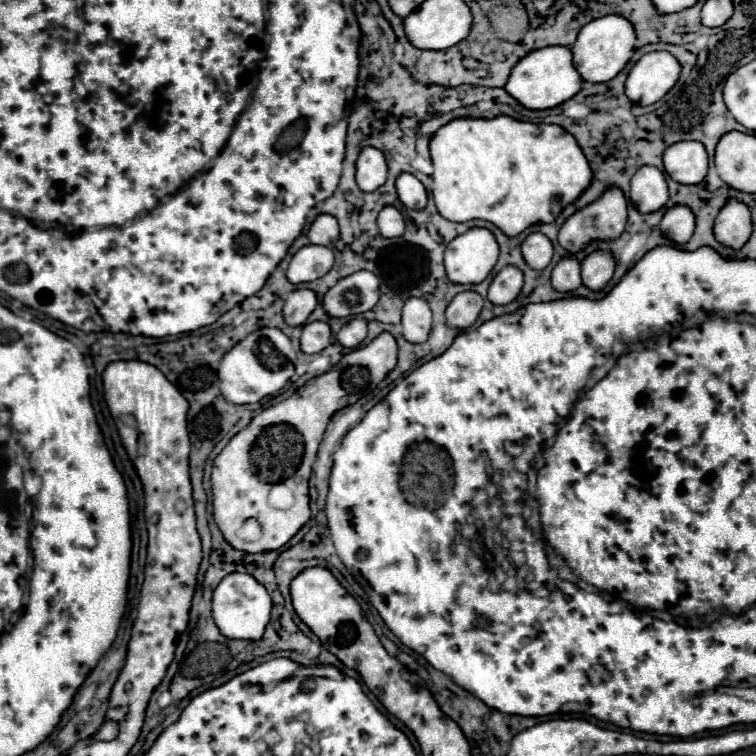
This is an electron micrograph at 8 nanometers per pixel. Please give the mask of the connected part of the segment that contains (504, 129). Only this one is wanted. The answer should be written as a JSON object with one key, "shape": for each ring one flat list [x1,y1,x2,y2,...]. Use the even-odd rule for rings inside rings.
{"shape":[[497,115,493,119,481,117,459,117,449,121,445,127,433,133,429,141,433,161,433,199,439,213,449,221,483,219,497,225,505,235,515,237,535,223,551,223,563,211,565,205,573,203,585,187,591,183,589,163,577,147,573,135,559,125,547,123,525,123,509,115]]}

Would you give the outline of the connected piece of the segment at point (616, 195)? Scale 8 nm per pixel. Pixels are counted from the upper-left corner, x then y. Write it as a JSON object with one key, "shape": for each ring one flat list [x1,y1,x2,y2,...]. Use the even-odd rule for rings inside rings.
{"shape":[[609,187,605,193,589,203,589,207,583,207,581,211,575,211,559,229,559,245,567,249,569,253,577,253,593,239,617,239,627,223,627,199,619,187]]}

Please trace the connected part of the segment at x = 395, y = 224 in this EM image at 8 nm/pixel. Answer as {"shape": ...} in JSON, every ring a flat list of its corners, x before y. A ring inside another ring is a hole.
{"shape":[[387,205,381,209,379,217,377,217,377,225,383,237,401,237,405,231,405,219,401,215,399,209]]}

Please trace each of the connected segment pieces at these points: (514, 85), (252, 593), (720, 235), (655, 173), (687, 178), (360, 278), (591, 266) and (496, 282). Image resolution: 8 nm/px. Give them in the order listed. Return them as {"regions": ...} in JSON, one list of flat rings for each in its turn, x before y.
{"regions":[[[553,45,553,47,531,51,525,59,521,59,517,67,513,67,505,89,527,109,551,109,569,101,573,95,577,95,577,91,583,89,583,83,585,81,581,79,579,71,573,65,571,49]],[[229,573,213,591,213,619,221,635,227,639,247,639,257,641,265,633,265,627,271,619,273,601,263,585,259,585,247,573]],[[731,197,729,203,719,211,715,221,715,237,719,243,741,249,751,235,751,211,741,199]],[[641,167,631,179,629,199,641,213,661,209,669,199,665,175,657,167]],[[697,141,673,143,663,153,663,165,671,179,685,185,701,183,707,175,707,151]],[[357,271,341,279,323,297,323,307,331,317,361,315,379,301,379,279,371,271]],[[597,249,589,253,581,263,583,285,587,285,593,291,599,291,609,283,609,279,613,277,613,271,615,271,615,259,611,251]],[[507,265,491,281,487,297,495,305,507,305,519,295,521,287,523,287,523,273,517,267]]]}

